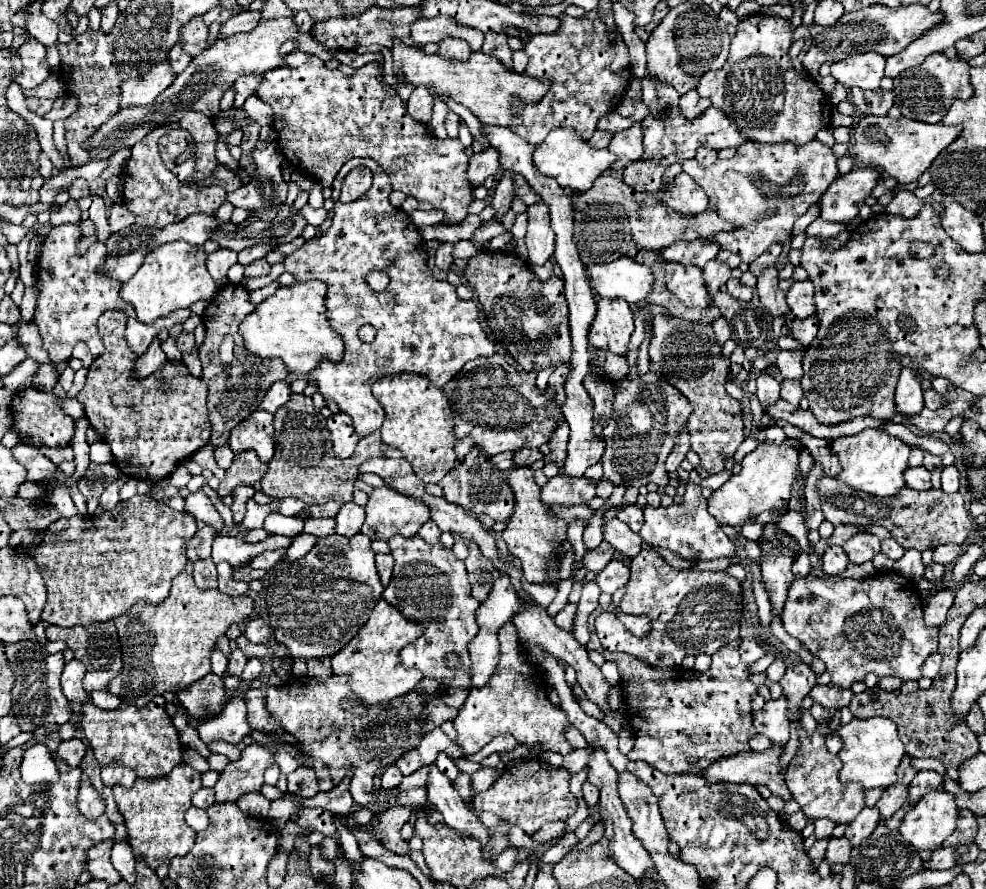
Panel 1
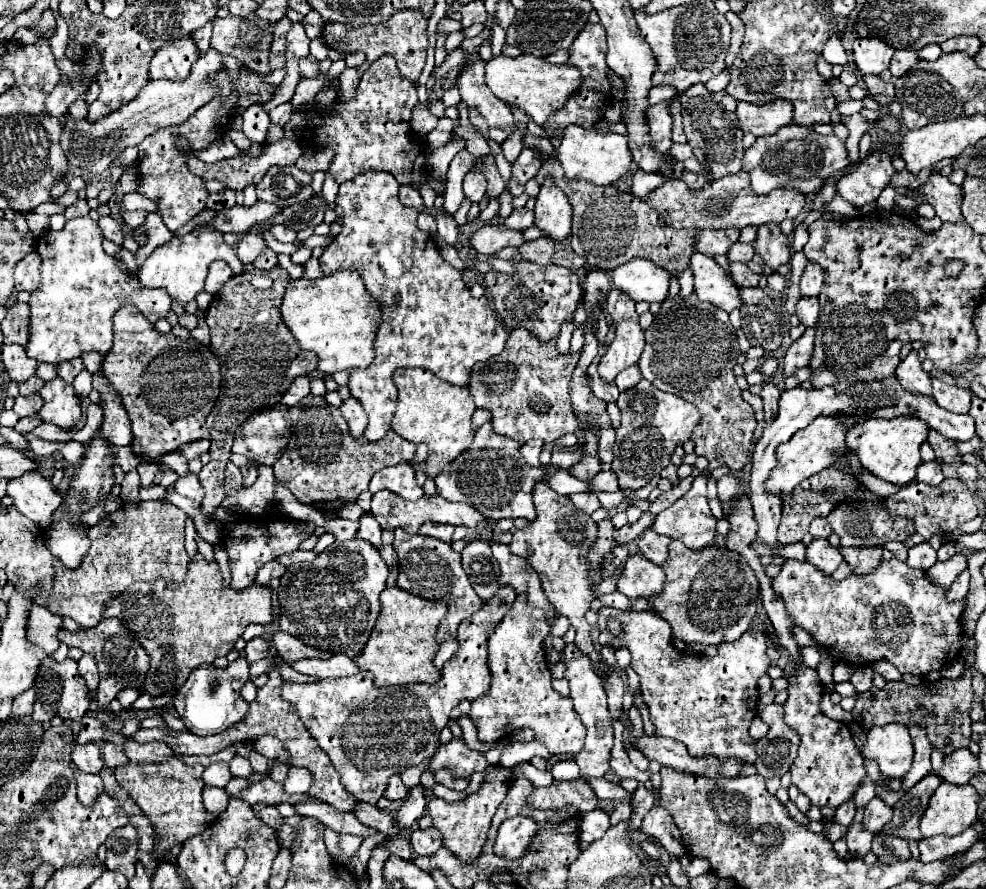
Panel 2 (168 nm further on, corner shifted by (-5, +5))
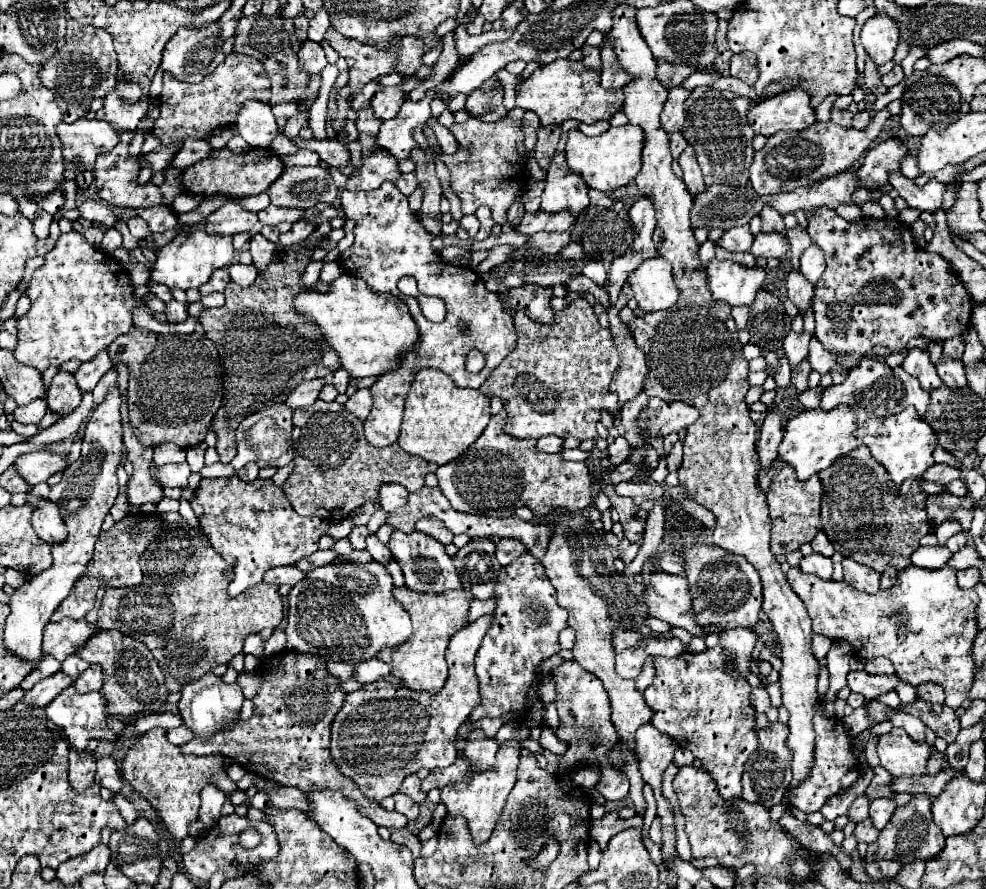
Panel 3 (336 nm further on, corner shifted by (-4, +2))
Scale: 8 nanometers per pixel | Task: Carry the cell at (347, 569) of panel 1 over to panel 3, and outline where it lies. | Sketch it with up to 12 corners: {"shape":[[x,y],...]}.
{"shape":[[382,563],[312,569],[288,649],[358,665],[412,635]]}

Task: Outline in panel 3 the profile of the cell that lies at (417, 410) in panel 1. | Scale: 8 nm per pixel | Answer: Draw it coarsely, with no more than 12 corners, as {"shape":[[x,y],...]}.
{"shape":[[418,371],[398,443],[436,465],[462,455],[490,397]]}

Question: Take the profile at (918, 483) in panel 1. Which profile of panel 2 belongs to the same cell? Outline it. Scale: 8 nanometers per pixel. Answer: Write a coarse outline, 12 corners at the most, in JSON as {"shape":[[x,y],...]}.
{"shape":[[923,462],[917,466],[917,480],[937,486],[943,480],[941,466]]}

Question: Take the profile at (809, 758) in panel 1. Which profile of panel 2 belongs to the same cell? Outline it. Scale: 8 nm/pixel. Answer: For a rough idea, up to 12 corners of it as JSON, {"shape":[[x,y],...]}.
{"shape":[[797,664],[785,722],[801,738],[791,782],[837,808],[867,776],[847,724],[819,710],[817,670]]}

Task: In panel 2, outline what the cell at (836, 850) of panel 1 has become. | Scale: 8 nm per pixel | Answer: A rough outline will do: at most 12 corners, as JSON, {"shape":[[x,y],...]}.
{"shape":[[861,824],[847,830],[847,848],[855,858],[871,850],[873,834]]}

